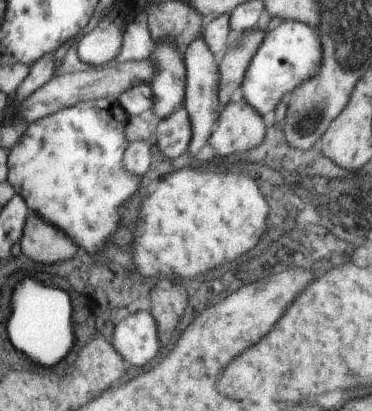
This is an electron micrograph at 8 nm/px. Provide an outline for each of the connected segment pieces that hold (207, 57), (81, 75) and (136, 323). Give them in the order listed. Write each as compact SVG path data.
M203 34L191 42L183 57L186 69L185 101L183 106L191 114L193 137L189 156L195 157L206 144L209 144L213 126L222 111L221 102L219 101L219 57L210 52L208 45L203 40Z
M147 57L137 61L126 61L116 66L91 68L90 70L76 71L59 77L51 78L42 88L36 90L19 107L19 115L27 122L36 122L46 115L59 110L73 107L81 102L95 101L96 99L118 100L127 90L142 83L150 85L155 75L155 64Z
M141 311L129 314L128 318L114 328L114 346L132 366L146 366L160 350L156 324L150 314Z

